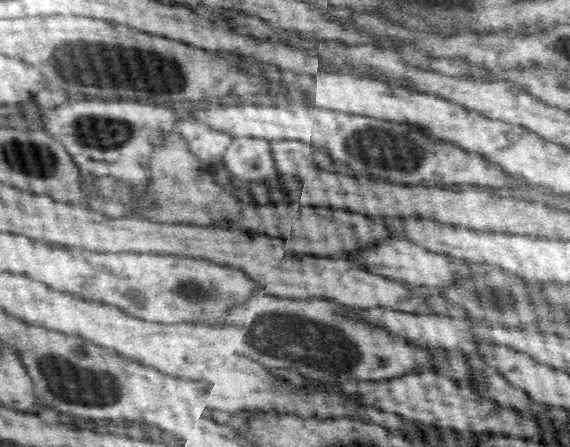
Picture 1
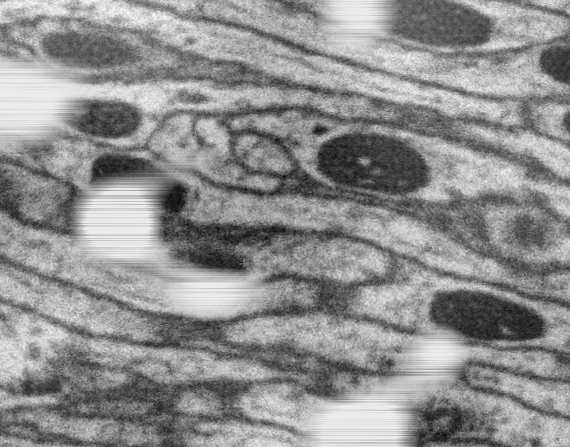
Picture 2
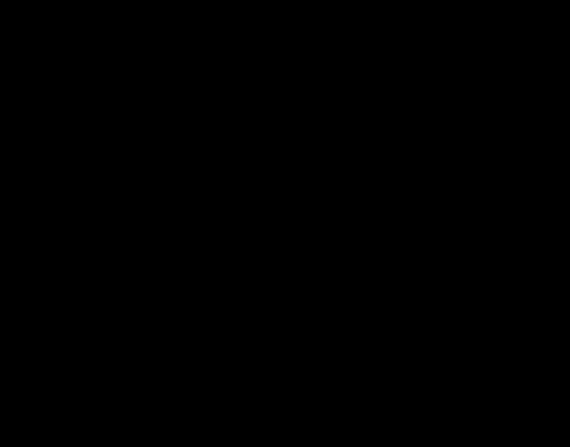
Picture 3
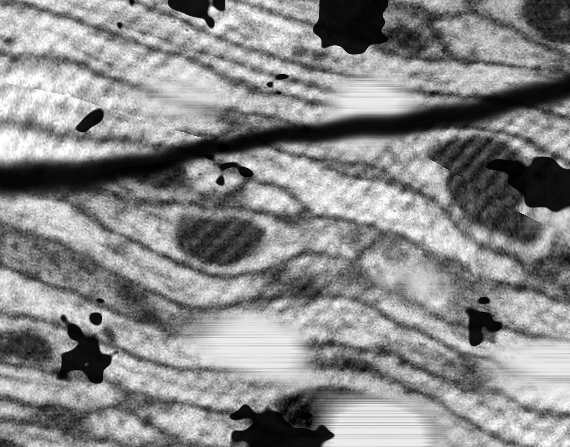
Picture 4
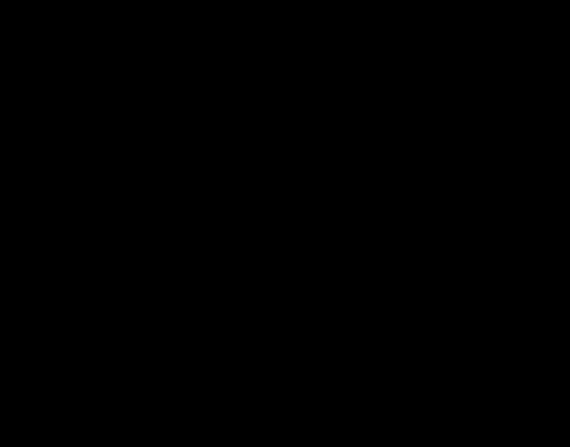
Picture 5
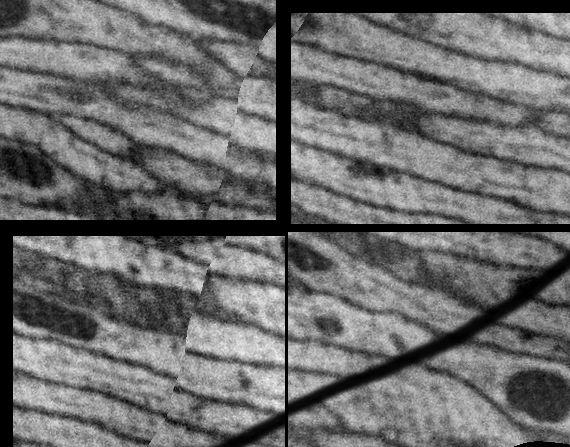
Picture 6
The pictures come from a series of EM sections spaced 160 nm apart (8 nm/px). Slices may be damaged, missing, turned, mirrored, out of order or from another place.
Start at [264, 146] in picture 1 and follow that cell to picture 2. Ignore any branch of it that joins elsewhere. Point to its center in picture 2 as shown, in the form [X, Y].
[260, 154]

